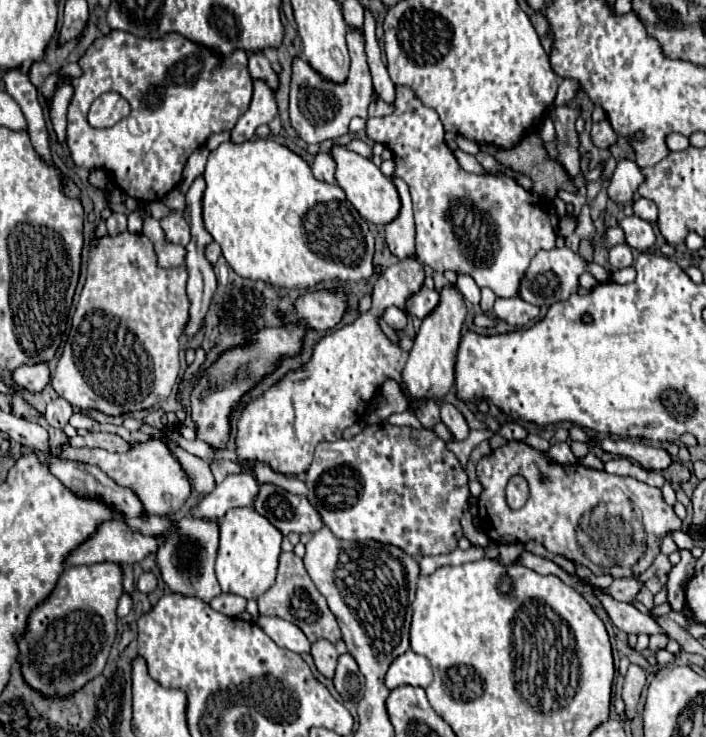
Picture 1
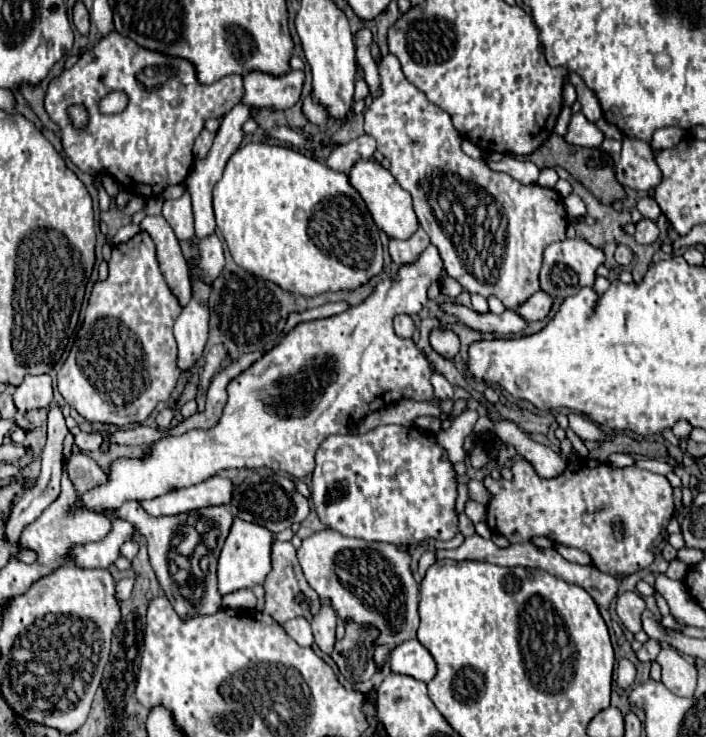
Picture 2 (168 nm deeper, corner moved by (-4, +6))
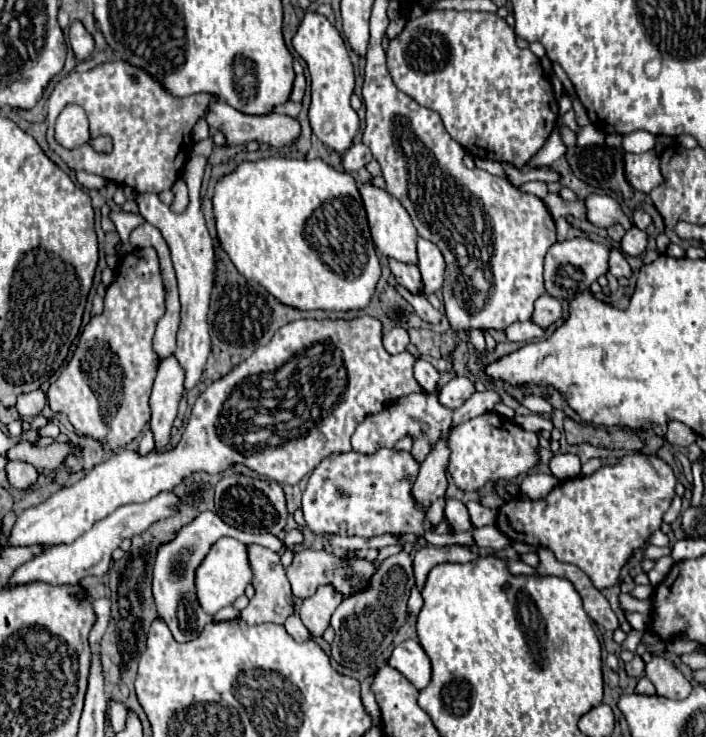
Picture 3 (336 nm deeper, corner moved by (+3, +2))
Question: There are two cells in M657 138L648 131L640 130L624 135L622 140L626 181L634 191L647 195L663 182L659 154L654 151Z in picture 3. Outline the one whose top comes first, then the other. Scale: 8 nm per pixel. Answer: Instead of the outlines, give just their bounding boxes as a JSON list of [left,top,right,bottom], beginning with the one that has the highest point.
[[622,131,657,154],[624,150,663,195]]

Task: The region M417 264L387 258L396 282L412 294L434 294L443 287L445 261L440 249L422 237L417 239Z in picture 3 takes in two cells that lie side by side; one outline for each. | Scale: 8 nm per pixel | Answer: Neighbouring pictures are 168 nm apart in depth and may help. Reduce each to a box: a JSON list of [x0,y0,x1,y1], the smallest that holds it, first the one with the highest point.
[[417,237,445,296],[387,258,421,294]]

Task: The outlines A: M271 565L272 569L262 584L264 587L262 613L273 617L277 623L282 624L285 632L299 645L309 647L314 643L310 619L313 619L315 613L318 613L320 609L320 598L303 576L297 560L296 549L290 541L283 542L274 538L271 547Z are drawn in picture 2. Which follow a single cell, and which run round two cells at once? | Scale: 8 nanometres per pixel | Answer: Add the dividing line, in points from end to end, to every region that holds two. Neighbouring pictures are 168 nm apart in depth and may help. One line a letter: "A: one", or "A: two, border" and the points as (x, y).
A: two, border (309, 620), (304, 616), (294, 616), (282, 624)

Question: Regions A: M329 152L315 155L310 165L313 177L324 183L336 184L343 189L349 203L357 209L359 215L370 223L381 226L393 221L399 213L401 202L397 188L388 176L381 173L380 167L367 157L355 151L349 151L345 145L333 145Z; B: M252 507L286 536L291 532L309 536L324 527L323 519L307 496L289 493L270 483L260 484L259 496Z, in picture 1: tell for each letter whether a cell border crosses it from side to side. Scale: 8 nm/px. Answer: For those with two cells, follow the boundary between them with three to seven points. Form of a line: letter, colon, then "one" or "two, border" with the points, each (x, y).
A: two, border (327, 152), (335, 163), (333, 175), (335, 182)
B: one

